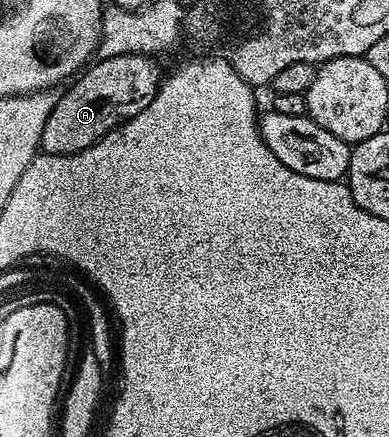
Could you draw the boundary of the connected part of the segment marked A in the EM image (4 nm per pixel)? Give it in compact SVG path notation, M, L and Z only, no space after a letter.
M123 51L115 57L95 60L89 67L83 68L69 82L70 90L66 94L63 92L59 96L56 107L52 107L52 115L48 115L48 123L44 123L41 152L52 155L79 153L87 149L89 145L96 144L101 137L108 135L128 119L140 115L140 111L144 111L144 107L148 107L148 103L152 103L152 99L158 94L160 76L158 77L158 65L153 61L154 59L153 56L141 51Z

